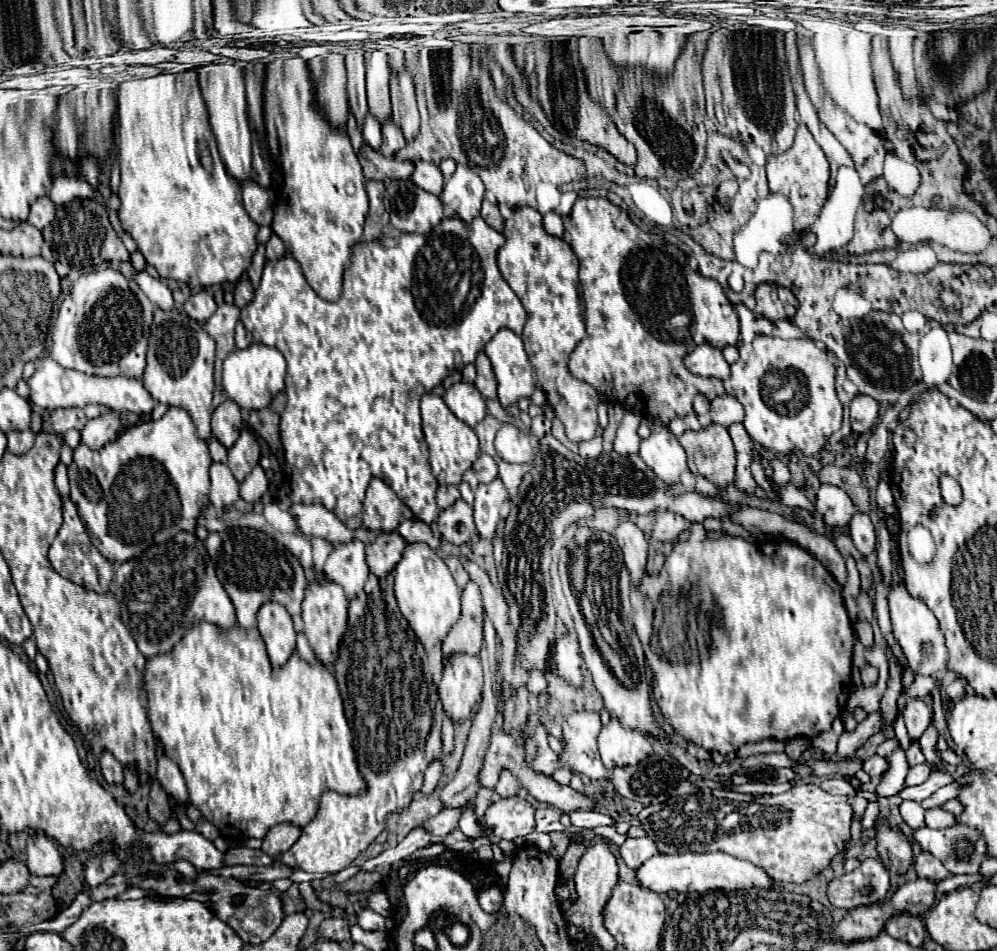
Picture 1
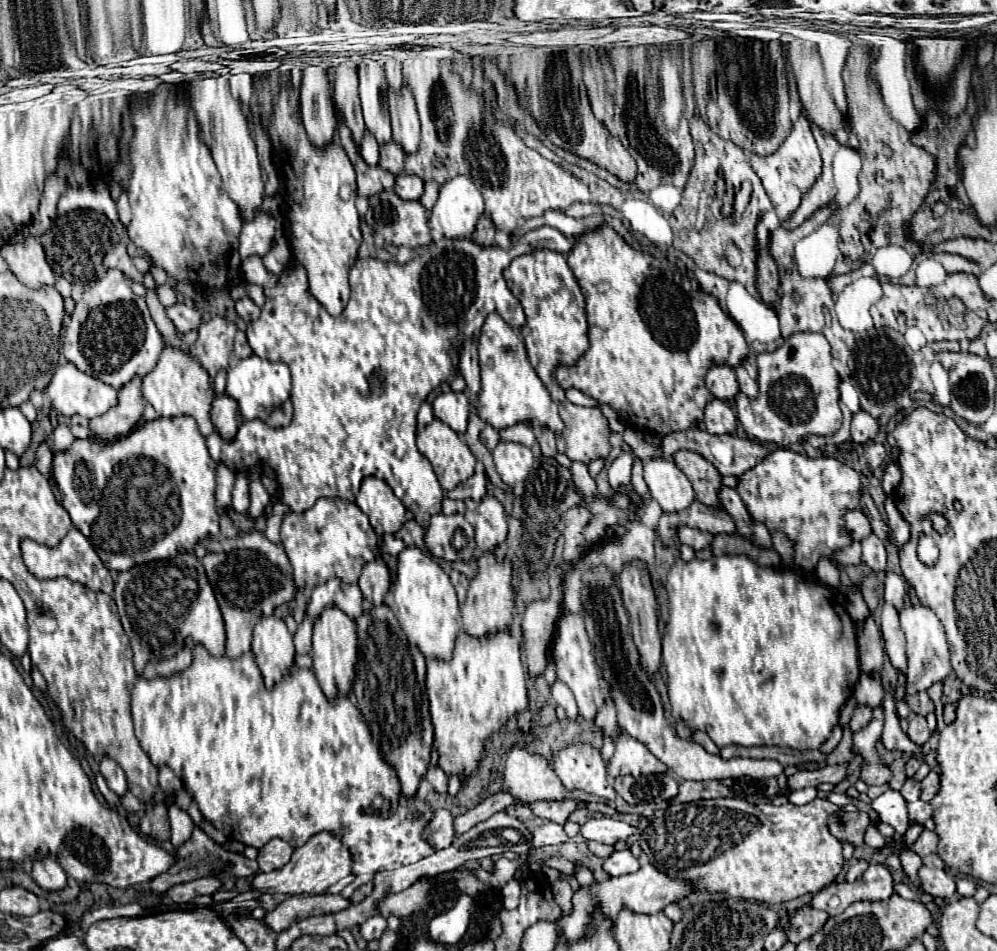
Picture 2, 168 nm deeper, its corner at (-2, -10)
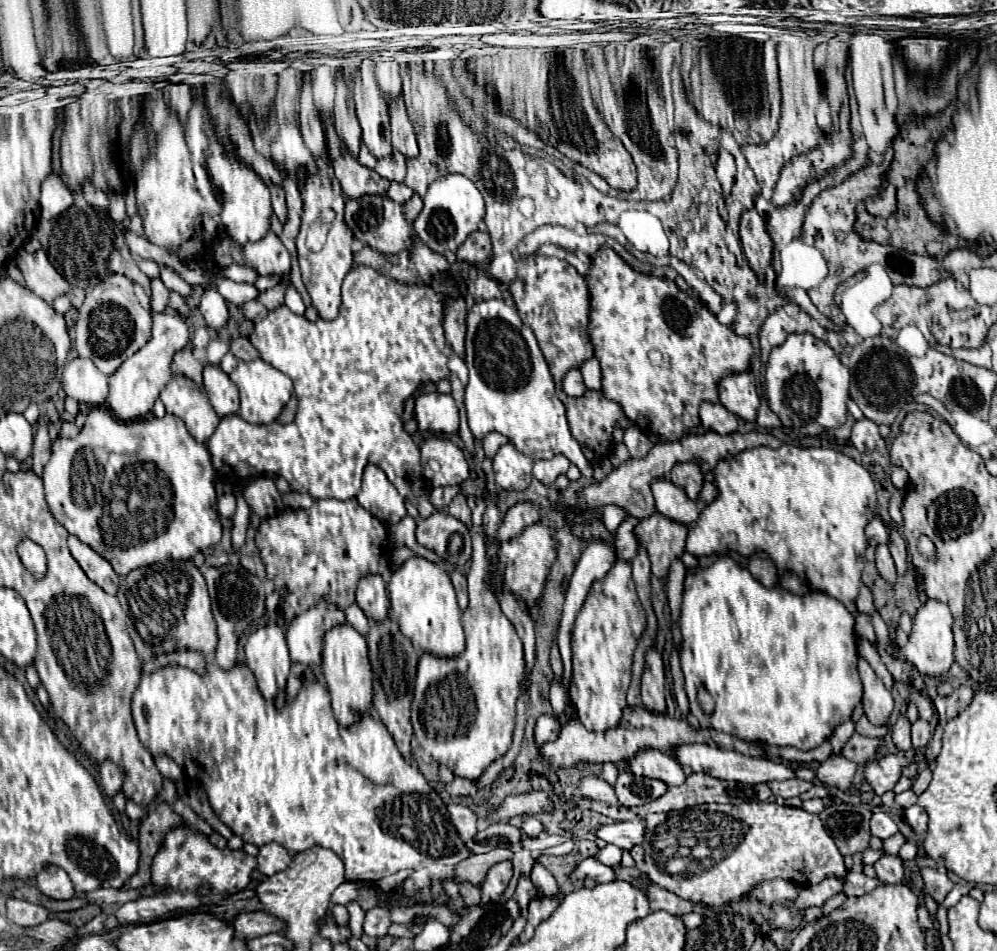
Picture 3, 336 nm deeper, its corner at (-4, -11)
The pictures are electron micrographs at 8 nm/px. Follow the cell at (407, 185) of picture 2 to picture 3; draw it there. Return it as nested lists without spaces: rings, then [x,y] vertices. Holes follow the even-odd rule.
[[[391,182],[389,190],[387,190],[387,196],[393,200],[393,202],[399,202],[399,204],[405,204],[407,200],[411,200],[415,192],[405,184],[405,182]]]

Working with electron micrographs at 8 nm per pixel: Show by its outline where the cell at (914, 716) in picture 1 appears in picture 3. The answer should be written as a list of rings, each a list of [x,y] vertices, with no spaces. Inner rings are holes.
[[[917,720],[917,722],[913,724],[913,728],[911,728],[911,740],[913,740],[913,748],[915,748],[915,750],[925,748],[927,742],[931,740],[931,736],[933,736],[933,730],[931,730],[929,722]]]

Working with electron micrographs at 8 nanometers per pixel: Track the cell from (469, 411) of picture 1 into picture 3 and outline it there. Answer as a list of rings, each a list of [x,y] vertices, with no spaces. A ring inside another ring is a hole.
[[[423,394],[415,400],[415,420],[419,422],[419,430],[433,430],[441,434],[457,434],[459,430],[459,410],[453,402],[451,394]]]

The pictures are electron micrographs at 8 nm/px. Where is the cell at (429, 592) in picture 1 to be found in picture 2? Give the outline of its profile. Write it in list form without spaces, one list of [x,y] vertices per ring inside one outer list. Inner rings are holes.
[[[407,547],[399,553],[393,601],[395,617],[407,633],[411,645],[417,645],[427,659],[451,659],[455,637],[461,629],[457,595],[449,581],[449,575],[417,547]]]

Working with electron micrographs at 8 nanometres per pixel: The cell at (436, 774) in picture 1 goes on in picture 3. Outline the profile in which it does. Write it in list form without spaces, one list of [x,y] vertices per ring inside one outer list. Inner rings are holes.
[[[455,778],[451,784],[445,784],[445,790],[457,798],[457,796],[475,796],[477,794],[477,784],[465,778]]]

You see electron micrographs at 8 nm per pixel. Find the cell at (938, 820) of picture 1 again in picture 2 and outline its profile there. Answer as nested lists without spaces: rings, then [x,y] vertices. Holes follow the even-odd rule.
[[[923,831],[919,835],[919,839],[911,845],[911,851],[917,853],[919,857],[927,857],[927,855],[933,855],[937,851],[937,837],[933,831]]]

